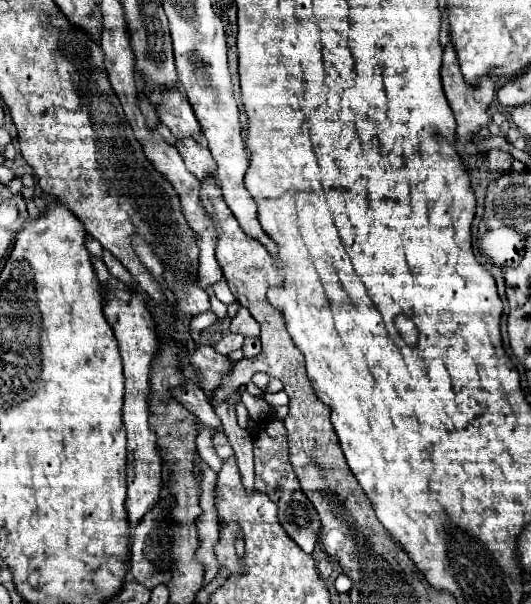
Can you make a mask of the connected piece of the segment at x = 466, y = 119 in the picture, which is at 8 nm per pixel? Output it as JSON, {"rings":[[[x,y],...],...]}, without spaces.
{"rings":[[[449,41],[443,53],[443,67],[441,67],[443,89],[447,101],[455,113],[457,121],[457,135],[465,137],[473,131],[479,131],[489,123],[487,107],[495,97],[495,87],[491,77],[481,77],[477,85],[465,85],[465,77],[459,71],[457,53],[453,43]]]}

